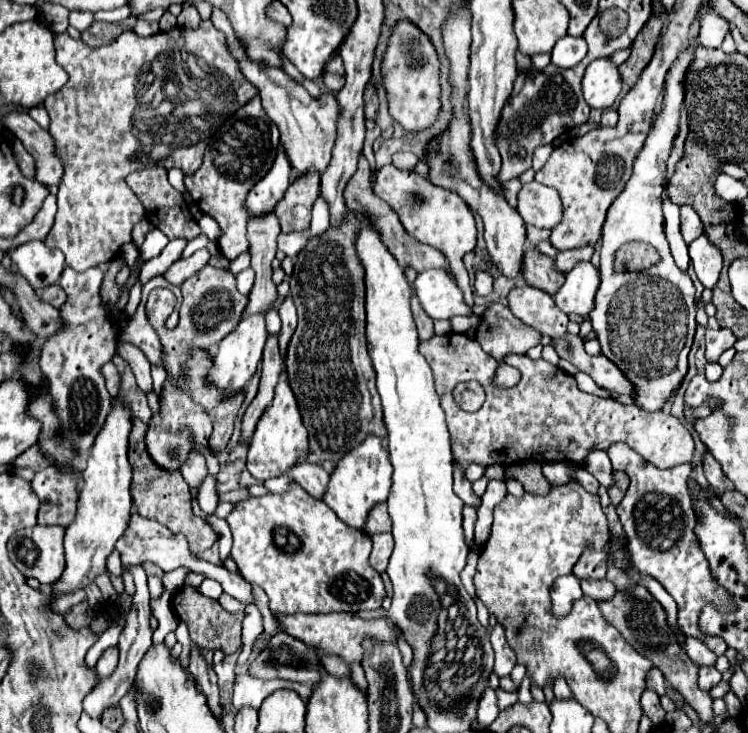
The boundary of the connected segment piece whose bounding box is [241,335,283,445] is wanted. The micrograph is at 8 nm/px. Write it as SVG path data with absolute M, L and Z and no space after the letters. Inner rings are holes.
M271 335L267 339L261 365L263 365L263 369L261 369L261 383L259 383L257 397L251 401L251 405L247 407L247 411L241 419L241 443L247 443L247 445L253 437L253 431L255 431L255 425L257 425L259 417L263 415L263 411L273 401L275 385L277 385L279 375L283 371L283 357L281 357L279 347L277 347L277 335Z

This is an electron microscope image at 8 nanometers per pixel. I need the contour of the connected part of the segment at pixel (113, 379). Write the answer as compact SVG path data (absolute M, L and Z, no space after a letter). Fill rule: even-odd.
M109 361L107 365L103 365L101 371L103 371L105 379L107 379L107 389L109 389L111 397L117 397L117 393L119 393L119 383L121 383L121 377L119 377L117 367L113 365L113 361Z

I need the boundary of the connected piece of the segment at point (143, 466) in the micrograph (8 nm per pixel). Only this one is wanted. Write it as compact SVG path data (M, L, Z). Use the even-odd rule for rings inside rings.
M133 417L131 423L133 423L131 435L129 435L129 463L133 467L131 495L133 495L133 503L137 507L137 513L163 523L173 533L185 535L187 541L189 541L191 553L199 553L199 551L209 549L217 541L217 535L211 529L211 525L207 525L201 517L197 517L193 513L193 509L191 509L191 493L189 493L189 487L187 487L185 479L181 477L179 471L175 471L175 473L165 471L165 469L157 467L151 461L151 457L147 457L147 451L145 451L147 425L137 417Z

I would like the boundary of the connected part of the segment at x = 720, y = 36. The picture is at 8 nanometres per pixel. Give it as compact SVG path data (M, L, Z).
M705 13L701 19L701 29L697 33L699 45L706 48L721 48L725 35L731 29L730 24L715 13Z

